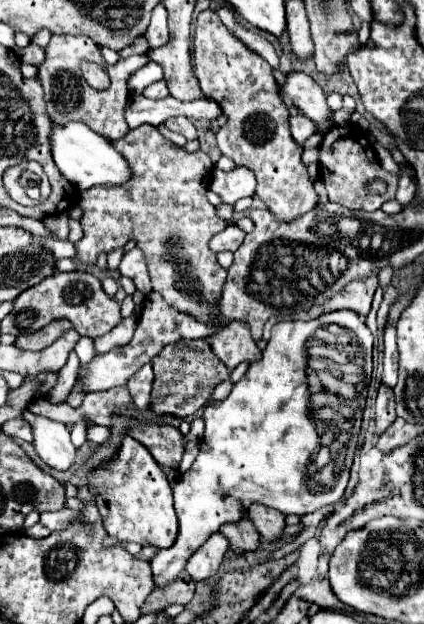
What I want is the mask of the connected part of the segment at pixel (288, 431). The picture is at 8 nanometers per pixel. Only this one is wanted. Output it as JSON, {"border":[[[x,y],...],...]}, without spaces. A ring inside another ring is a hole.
{"border":[[[330,315],[314,321],[276,323],[262,359],[248,367],[228,399],[204,407],[206,433],[200,441],[200,453],[174,487],[174,507],[180,521],[178,541],[170,549],[158,551],[150,561],[158,587],[174,581],[190,555],[210,535],[226,523],[240,521],[254,503],[302,517],[342,499],[344,489],[312,493],[306,485],[308,463],[320,447],[320,435],[308,417],[306,341],[324,325],[330,325]]]}

